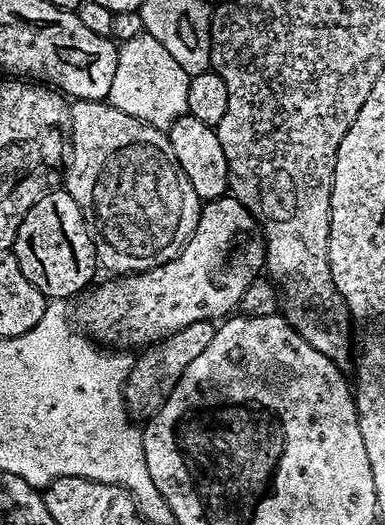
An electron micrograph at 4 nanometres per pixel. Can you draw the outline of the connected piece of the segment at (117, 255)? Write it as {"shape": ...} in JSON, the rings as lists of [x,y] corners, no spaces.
{"shape":[[[79,98],[69,103],[70,121],[68,123],[68,161],[64,166],[64,189],[80,204],[80,212],[86,221],[88,232],[92,236],[92,244],[95,252],[98,253],[99,267],[114,276],[123,274],[139,274],[145,270],[151,270],[157,266],[162,266],[165,262],[170,262],[182,250],[182,245],[194,235],[195,228],[198,227],[198,212],[200,209],[200,199],[188,184],[188,176],[184,176],[184,168],[180,168],[180,160],[176,160],[176,152],[172,152],[172,144],[169,137],[156,127],[149,126],[141,122],[135,116],[122,112],[113,106],[110,101],[93,102]]]}

